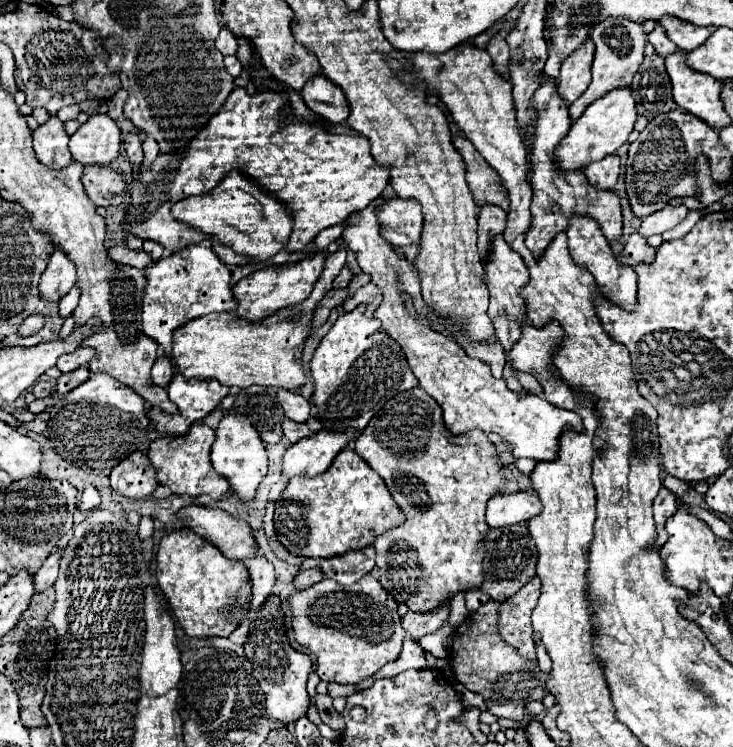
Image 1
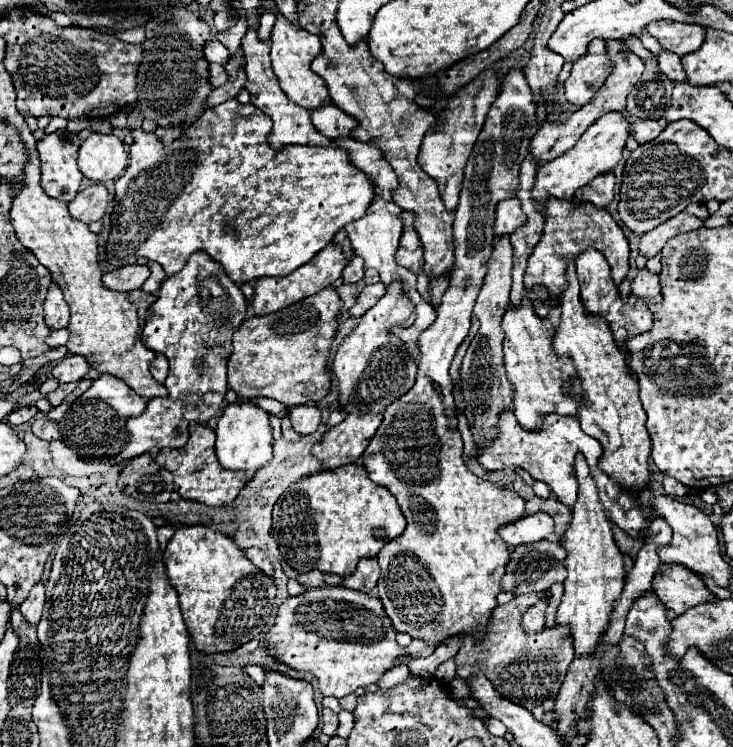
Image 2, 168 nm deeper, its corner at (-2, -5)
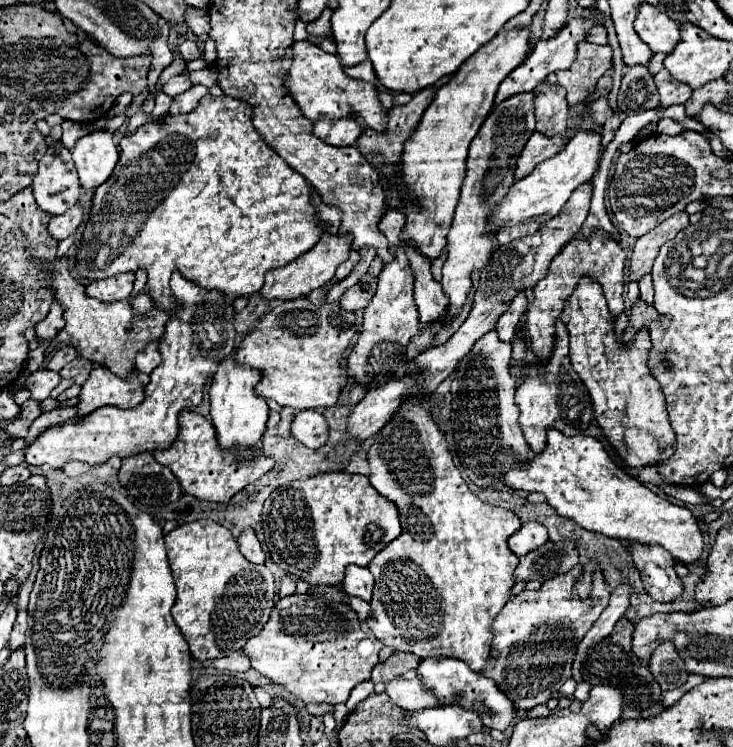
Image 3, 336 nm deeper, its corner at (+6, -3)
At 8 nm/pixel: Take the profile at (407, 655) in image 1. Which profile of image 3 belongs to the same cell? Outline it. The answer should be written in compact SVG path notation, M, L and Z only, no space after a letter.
M371 681L359 683L359 685L351 691L351 695L349 695L349 699L347 699L347 709L349 709L349 711L353 711L353 709L355 709L355 705L357 705L359 701L363 701L369 693L373 693L373 689L375 689L375 683L371 683Z

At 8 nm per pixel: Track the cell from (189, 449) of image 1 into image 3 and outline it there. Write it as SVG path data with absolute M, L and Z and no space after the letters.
M183 411L179 417L181 431L175 443L165 451L153 451L153 455L161 465L175 473L183 493L201 501L227 503L237 491L257 481L273 467L273 459L265 457L259 447L255 447L255 451L227 451L227 455L223 455L215 443L215 427L211 427L209 419L197 415L195 411Z

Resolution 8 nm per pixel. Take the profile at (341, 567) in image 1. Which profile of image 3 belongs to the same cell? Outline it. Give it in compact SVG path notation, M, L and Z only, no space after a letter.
M349 565L345 569L345 579L343 579L343 589L349 595L361 597L365 601L371 599L371 591L373 591L373 575L367 567L357 567L357 565Z

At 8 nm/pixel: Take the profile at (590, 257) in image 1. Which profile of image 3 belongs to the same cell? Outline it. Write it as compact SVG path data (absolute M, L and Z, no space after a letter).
M589 275L579 279L569 297L569 305L569 357L573 369L589 389L599 427L605 431L607 439L619 451L623 461L631 467L655 465L667 459L667 455L671 455L675 449L675 433L669 423L661 387L647 367L647 351L651 347L649 331L643 327L631 341L619 341L613 315L607 309L603 287Z

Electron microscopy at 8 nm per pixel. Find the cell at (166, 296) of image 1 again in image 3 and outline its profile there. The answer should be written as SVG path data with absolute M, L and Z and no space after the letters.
M173 271L171 275L171 293L179 301L179 307L165 323L165 333L159 339L161 363L151 373L143 403L127 411L101 407L87 419L77 423L65 421L59 429L47 429L25 449L25 461L29 465L49 465L55 469L65 467L69 461L101 465L113 455L125 459L135 453L167 449L173 445L179 435L179 413L203 403L207 379L213 377L219 363L235 349L235 309L231 297L221 291L205 289L191 279L185 279L179 271Z

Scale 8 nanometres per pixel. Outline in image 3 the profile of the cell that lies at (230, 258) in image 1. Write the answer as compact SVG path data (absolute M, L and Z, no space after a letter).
M205 95L191 113L177 115L177 117L167 115L165 119L141 125L129 137L123 137L119 143L119 153L121 153L121 159L119 159L119 167L115 167L115 175L111 175L111 179L107 179L107 183L103 183L103 187L97 187L97 191L95 191L93 209L89 215L93 219L89 219L85 225L81 247L75 255L75 271L85 279L97 281L103 277L111 277L115 273L127 273L127 271L135 273L139 267L143 267L149 275L149 279L147 279L149 295L163 311L171 311L177 307L177 301L173 299L171 289L169 289L169 277L175 269L183 277L199 283L205 289L219 289L225 295L233 295L233 297L253 295L263 287L263 277L269 269L285 267L287 263L291 263L297 257L301 257L303 253L307 253L311 247L315 247L315 243L321 239L323 231L327 229L327 225L319 219L319 213L315 211L315 207L311 203L313 187L307 183L307 179L303 175L299 175L289 165L285 165L283 159L279 159L279 155L275 155L275 151L271 151L271 147L267 147L267 143L263 143L263 139L259 139L259 135L253 127L253 109L241 99L233 99L227 95L223 95L223 97Z

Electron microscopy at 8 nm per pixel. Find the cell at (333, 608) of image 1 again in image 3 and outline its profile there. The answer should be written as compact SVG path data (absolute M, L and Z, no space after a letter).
M295 593L275 603L267 625L259 635L251 637L245 643L243 651L249 655L253 669L269 677L273 683L285 685L287 691L297 695L303 703L335 705L335 703L347 701L351 689L357 683L371 679L371 667L379 661L379 649L381 649L381 643L377 639L375 641L371 639L373 637L361 629L361 621L357 619L355 611L347 603L327 601L319 595Z

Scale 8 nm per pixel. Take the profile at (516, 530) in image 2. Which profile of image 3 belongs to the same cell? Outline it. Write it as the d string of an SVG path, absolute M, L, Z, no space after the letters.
M527 521L521 525L519 531L515 531L509 537L509 549L517 557L521 557L521 555L527 555L527 551L541 547L545 541L547 541L547 529L537 521Z

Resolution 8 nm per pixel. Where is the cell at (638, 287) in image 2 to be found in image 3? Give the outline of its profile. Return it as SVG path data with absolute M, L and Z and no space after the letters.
M639 297L633 303L629 317L631 317L631 329L641 329L641 327L649 327L649 323L653 319L659 319L661 315L659 315L659 311L653 305L649 305L643 297Z

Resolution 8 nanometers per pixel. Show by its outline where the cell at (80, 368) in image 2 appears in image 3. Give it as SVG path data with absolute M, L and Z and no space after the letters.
M39 369L35 373L29 373L29 377L27 377L27 389L31 391L33 399L43 401L59 385L59 381L61 381L61 375L57 371Z

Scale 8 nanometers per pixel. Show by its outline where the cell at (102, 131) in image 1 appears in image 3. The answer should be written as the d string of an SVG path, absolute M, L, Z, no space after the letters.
M93 131L81 137L71 153L85 189L97 189L105 183L119 161L119 149L109 131Z

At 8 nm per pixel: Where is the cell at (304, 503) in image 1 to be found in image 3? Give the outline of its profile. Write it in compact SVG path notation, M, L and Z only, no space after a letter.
M337 471L337 473L321 473L321 475L313 475L313 477L307 477L307 479L299 479L299 481L291 481L289 485L285 487L279 487L275 489L269 499L265 501L263 505L263 533L265 533L265 545L271 553L271 559L283 569L287 571L289 575L297 577L297 579L303 579L307 583L313 583L313 585L341 585L343 583L343 577L345 577L345 567L355 563L355 565L369 565L369 561L389 543L393 541L395 537L401 535L401 523L399 523L399 513L397 513L397 507L393 501L389 501L387 497L379 495L369 479L365 475L357 475L357 473L345 473L345 471Z

